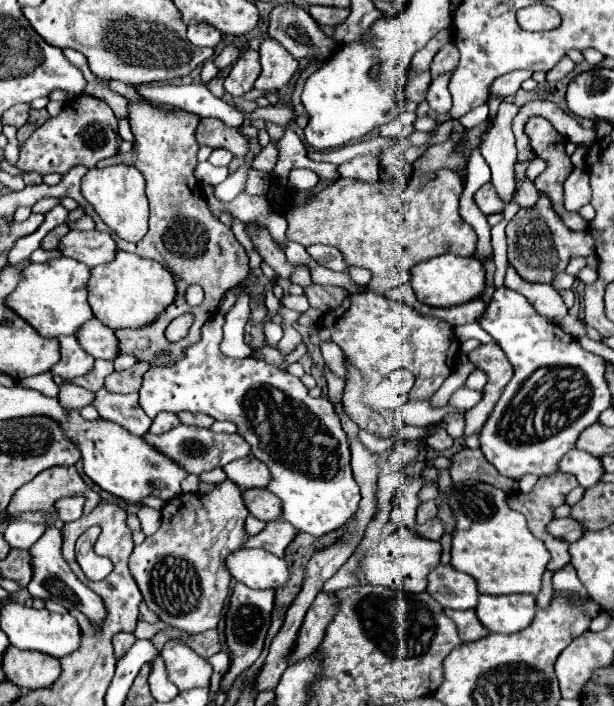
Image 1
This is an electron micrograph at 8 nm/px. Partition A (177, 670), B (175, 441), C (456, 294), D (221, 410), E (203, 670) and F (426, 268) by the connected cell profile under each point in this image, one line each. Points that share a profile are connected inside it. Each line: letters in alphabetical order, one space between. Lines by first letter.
A E
B
C F
D

